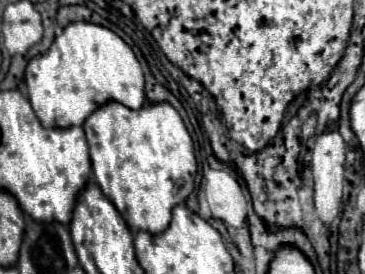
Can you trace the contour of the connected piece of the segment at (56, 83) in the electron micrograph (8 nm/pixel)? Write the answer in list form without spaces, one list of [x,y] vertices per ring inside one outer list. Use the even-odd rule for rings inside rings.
[[[71,22],[63,28],[63,32],[53,40],[51,48],[45,54],[35,56],[25,70],[24,78],[18,86],[21,93],[28,99],[45,128],[67,128],[67,126],[81,126],[85,118],[95,112],[101,104],[115,100],[125,104],[127,108],[141,108],[145,104],[143,94],[143,70],[139,60],[135,58],[133,50],[109,28],[91,24],[91,22]]]

